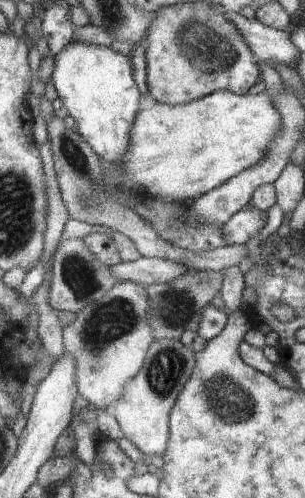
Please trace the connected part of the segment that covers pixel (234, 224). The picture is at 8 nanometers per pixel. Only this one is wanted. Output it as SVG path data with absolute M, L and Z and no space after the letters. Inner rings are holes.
M247 207L238 211L223 227L223 237L226 237L227 246L243 245L255 237L263 229L267 219L267 212Z

